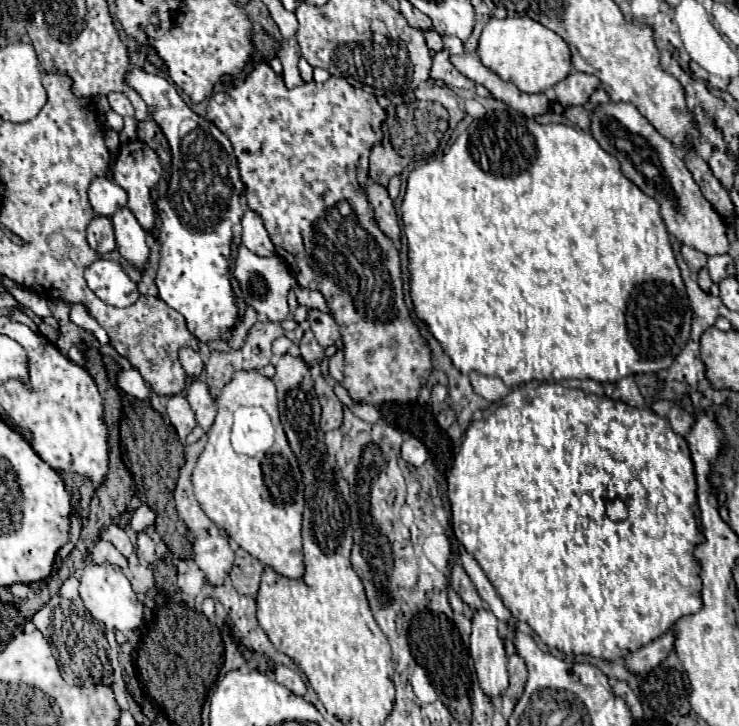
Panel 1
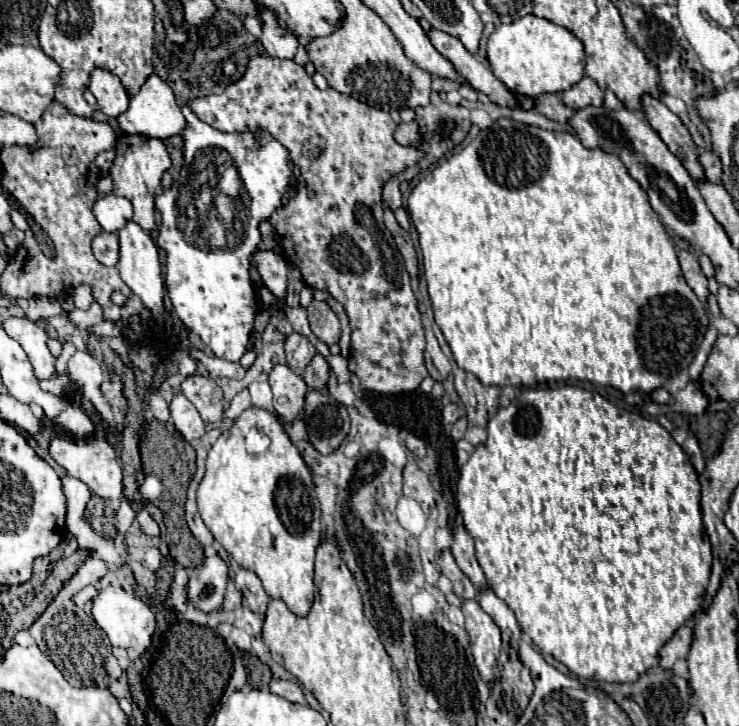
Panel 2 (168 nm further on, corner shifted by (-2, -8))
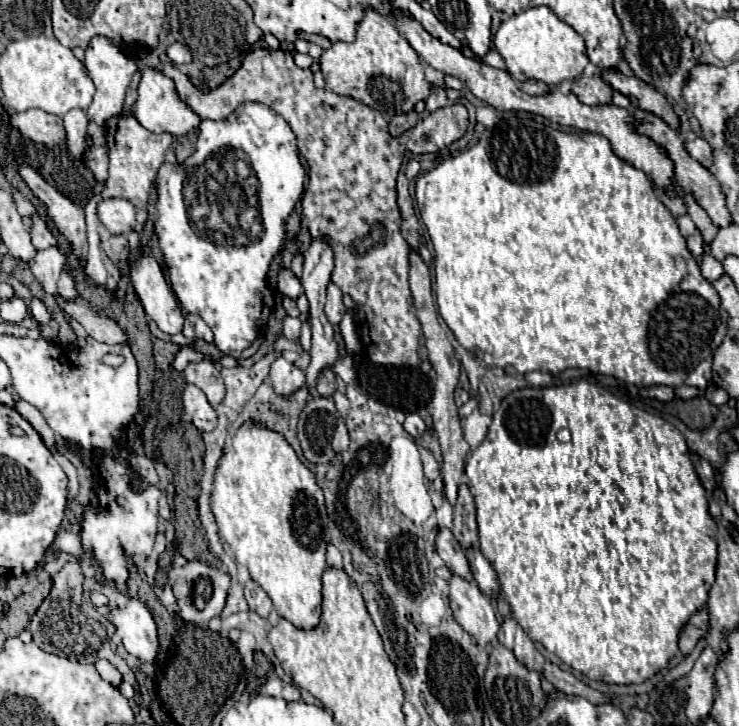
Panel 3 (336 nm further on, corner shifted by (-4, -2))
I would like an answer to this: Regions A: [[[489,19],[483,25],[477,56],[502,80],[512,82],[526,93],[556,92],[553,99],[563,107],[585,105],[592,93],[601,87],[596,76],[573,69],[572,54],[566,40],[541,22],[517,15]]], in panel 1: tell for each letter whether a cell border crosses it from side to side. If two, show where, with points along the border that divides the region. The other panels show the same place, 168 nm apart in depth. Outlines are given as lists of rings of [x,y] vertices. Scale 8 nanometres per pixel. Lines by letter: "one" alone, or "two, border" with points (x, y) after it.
A: two, border (573, 69), (561, 80), (551, 91)

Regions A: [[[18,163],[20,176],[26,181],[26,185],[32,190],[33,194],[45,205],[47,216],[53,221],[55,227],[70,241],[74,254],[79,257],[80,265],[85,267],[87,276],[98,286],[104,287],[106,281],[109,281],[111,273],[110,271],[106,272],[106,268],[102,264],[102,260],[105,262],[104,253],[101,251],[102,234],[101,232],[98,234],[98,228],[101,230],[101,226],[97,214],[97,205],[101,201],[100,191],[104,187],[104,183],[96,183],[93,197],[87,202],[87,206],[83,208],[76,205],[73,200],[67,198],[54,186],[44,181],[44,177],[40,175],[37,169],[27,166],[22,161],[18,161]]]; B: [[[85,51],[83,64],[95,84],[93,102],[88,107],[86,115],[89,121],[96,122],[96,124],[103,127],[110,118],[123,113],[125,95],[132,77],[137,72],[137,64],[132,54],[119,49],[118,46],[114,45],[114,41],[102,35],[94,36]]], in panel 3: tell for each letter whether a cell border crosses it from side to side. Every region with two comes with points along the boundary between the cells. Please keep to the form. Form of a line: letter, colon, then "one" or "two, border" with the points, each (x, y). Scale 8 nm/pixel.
A: two, border (84, 208), (88, 245), (84, 265)
B: one

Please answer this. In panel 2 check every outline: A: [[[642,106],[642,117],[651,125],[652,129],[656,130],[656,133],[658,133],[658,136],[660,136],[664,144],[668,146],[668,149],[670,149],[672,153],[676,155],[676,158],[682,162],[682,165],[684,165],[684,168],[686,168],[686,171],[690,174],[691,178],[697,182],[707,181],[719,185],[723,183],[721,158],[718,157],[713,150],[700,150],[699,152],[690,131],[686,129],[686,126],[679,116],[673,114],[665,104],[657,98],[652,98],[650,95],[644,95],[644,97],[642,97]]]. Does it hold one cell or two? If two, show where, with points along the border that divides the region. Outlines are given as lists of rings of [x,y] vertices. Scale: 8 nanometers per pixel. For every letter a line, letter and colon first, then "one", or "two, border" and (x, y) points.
A: two, border (698, 151), (697, 157), (707, 180)

